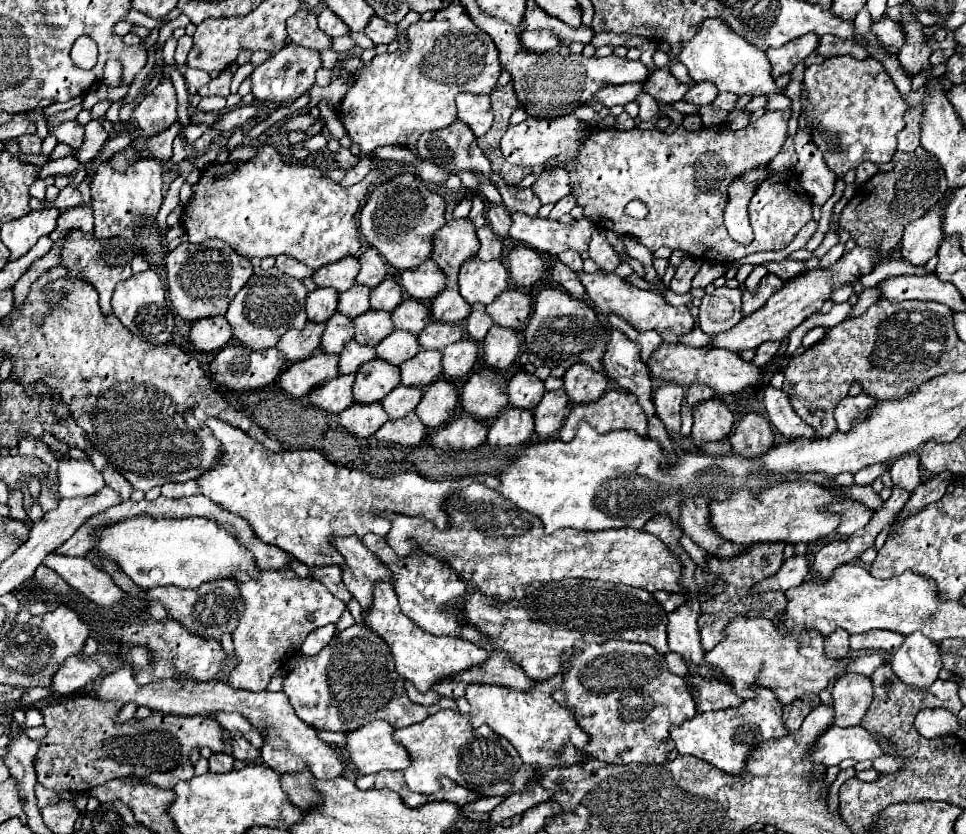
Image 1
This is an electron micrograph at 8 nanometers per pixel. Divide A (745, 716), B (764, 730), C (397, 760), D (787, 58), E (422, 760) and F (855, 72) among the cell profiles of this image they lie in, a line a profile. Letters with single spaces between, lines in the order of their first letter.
A B
C
D
E
F

